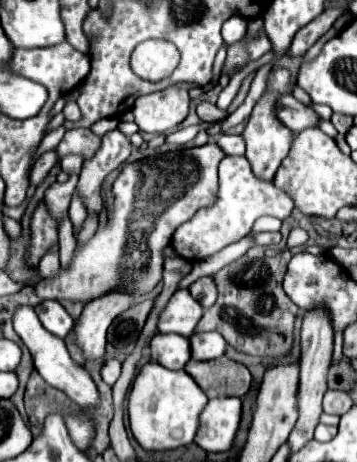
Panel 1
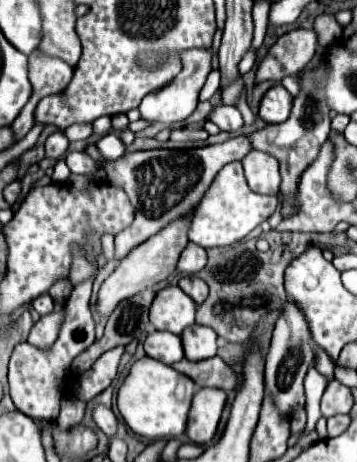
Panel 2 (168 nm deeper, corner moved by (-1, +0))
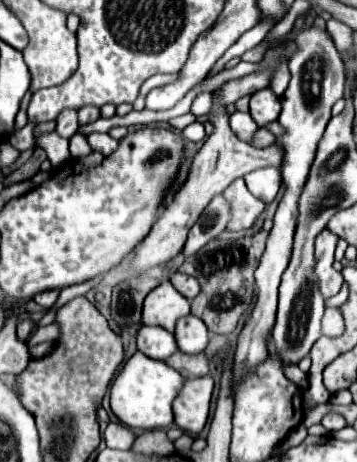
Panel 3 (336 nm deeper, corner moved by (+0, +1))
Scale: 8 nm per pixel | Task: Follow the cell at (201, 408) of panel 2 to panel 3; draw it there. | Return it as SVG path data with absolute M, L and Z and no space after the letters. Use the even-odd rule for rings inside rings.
M210 375L198 379L186 379L184 389L172 403L174 423L188 435L198 435L206 421L210 409L210 397L214 391L214 381Z

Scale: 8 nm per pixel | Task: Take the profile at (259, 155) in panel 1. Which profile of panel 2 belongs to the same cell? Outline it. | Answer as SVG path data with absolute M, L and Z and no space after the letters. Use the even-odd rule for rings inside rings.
M251 150L241 162L245 168L245 178L247 178L253 192L277 194L279 184L281 184L277 158L273 158L267 152Z

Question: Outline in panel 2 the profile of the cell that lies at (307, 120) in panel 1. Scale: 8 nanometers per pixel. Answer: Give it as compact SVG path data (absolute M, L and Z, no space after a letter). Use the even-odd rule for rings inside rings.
M273 86L261 100L259 116L267 124L281 124L289 118L293 108L293 96L283 86Z

